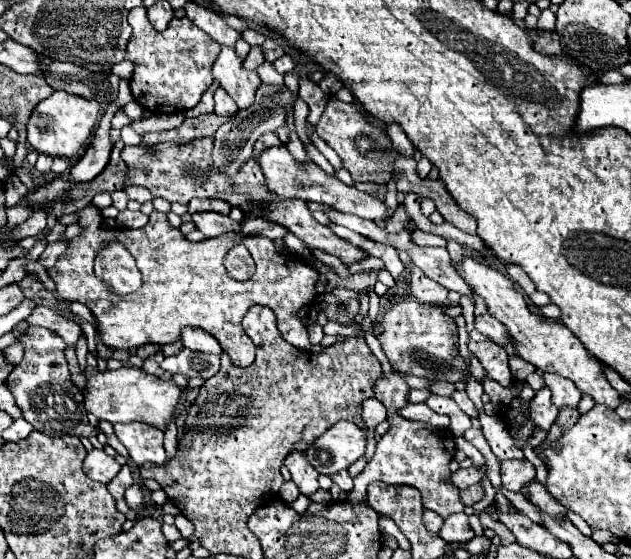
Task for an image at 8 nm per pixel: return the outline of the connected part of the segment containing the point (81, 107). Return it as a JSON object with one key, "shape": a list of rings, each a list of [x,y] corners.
{"shape":[[[54,92],[50,98],[42,100],[28,122],[28,144],[40,152],[50,156],[66,156],[72,158],[90,138],[94,124],[98,120],[100,104],[96,100],[86,100],[82,96],[74,96],[68,92]]]}

